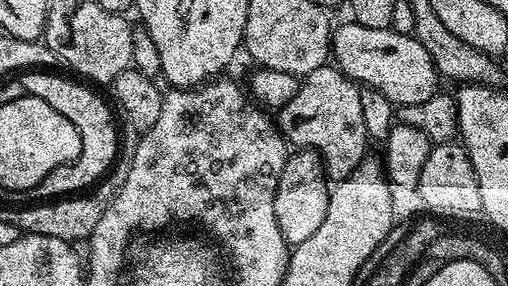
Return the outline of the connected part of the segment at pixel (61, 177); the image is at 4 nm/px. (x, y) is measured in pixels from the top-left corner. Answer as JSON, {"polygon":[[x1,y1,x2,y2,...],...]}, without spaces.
{"polygon":[[28,71,19,78,27,96,42,99,46,103,50,103,50,107,54,107,54,111,58,111,58,115,66,115,66,119,70,119,70,123,74,123,74,127,80,132,82,139,82,151,76,161,50,171,50,175,46,175,46,179,42,179,42,183,38,183,32,188,32,203,79,195,93,188,112,168,118,157,116,148,119,147,121,138,118,136,118,125,116,129,116,121,112,118,113,106,107,100,104,102,95,93,97,90,89,87,83,80,68,77,59,77,56,71]]}

